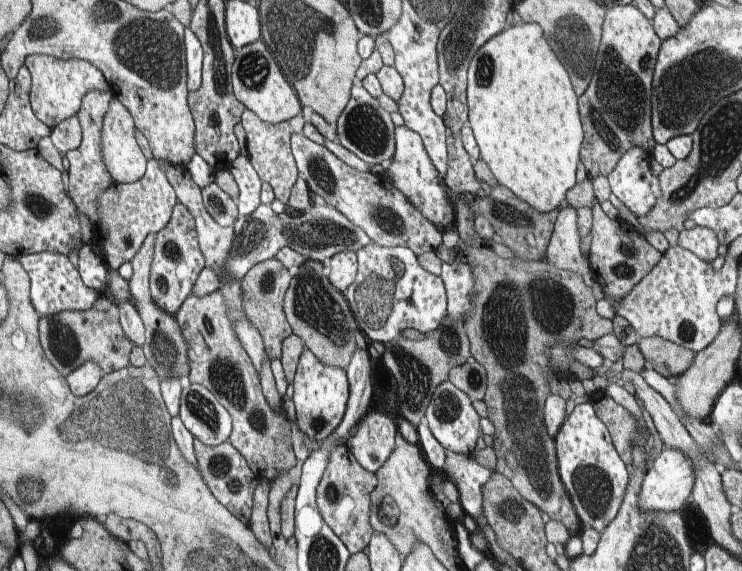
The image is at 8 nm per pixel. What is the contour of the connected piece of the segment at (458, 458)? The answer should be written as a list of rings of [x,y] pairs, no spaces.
[[[448,452],[443,470],[458,488],[464,515],[471,516],[476,521],[484,513],[483,489],[492,472],[470,456],[471,454]]]

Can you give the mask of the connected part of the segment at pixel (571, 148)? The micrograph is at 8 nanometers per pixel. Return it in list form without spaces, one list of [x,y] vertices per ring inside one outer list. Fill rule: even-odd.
[[[518,23],[506,27],[482,45],[470,62],[468,94],[470,126],[478,142],[480,158],[488,164],[494,178],[540,214],[558,209],[566,198],[566,192],[576,184],[578,152],[584,148],[585,142],[572,78],[541,26]]]

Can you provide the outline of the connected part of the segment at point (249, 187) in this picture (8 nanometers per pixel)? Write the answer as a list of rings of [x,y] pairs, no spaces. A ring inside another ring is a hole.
[[[242,154],[229,168],[238,184],[238,198],[235,198],[239,216],[250,216],[260,206],[260,178],[249,158]]]

